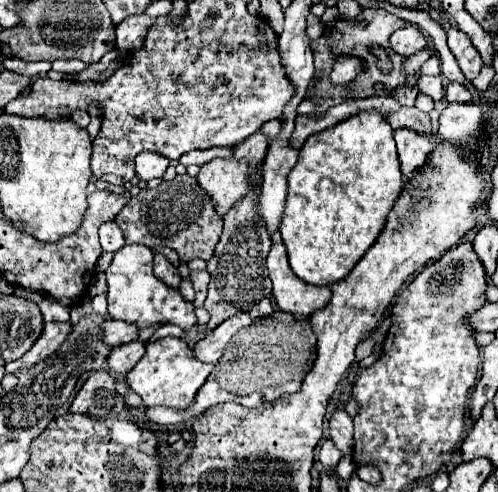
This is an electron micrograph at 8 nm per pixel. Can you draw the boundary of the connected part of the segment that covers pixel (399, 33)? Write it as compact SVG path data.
M410 26L410 28L404 28L404 30L396 30L390 36L390 48L400 56L412 56L418 50L426 48L426 38L418 28Z

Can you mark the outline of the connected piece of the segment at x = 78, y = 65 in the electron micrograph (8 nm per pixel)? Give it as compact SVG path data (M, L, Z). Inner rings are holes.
M56 60L56 62L52 62L52 68L58 72L82 72L82 70L90 68L90 64L80 62L80 60Z

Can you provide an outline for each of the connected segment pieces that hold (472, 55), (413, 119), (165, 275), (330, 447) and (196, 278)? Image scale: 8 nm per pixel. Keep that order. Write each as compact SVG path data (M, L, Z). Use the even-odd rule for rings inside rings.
M450 26L446 34L448 34L448 46L456 56L464 76L468 80L474 80L482 68L482 58L478 56L478 50L474 48L472 40L462 30L458 30L458 26Z
M400 106L400 110L396 110L394 114L388 116L388 124L394 130L396 128L412 128L422 134L430 134L430 130L432 130L428 114L424 114L416 106Z
M164 254L154 256L154 274L164 284L170 284L170 288L178 288L178 284L180 284L180 274L178 274L176 266L172 266Z
M331 440L325 441L320 448L320 453L318 454L320 464L322 464L326 470L334 470L340 458L342 458L342 456L340 456L340 452L336 450L334 443Z
M192 270L190 272L190 282L192 282L194 290L196 290L196 300L194 300L194 306L196 308L202 308L204 306L206 290L208 290L208 280L210 280L208 270Z

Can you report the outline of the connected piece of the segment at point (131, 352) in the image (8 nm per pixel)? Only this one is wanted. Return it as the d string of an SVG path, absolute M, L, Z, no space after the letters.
M134 340L134 342L126 342L118 348L112 348L112 352L108 354L108 368L114 372L114 374L128 374L136 364L138 360L144 356L144 344Z

